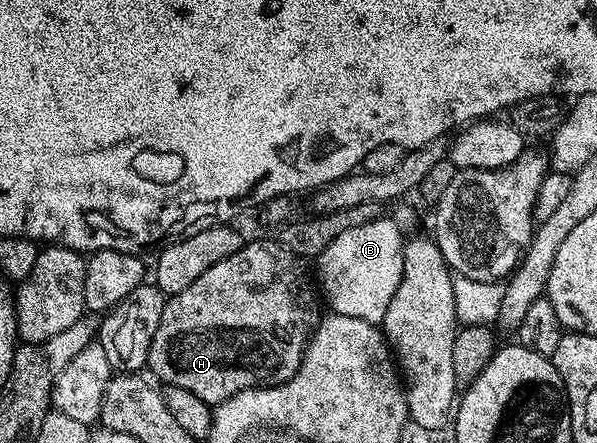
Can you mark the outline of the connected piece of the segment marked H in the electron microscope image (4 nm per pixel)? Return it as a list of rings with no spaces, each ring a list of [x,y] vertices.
[[[278,240],[248,241],[233,256],[225,256],[221,264],[213,264],[209,272],[193,280],[185,292],[177,292],[164,301],[161,324],[157,324],[153,344],[149,344],[146,369],[152,370],[160,383],[185,388],[185,392],[193,392],[197,400],[205,400],[212,408],[242,390],[290,382],[303,363],[307,343],[321,321],[317,286],[303,266],[306,266],[304,259],[296,258]]]

